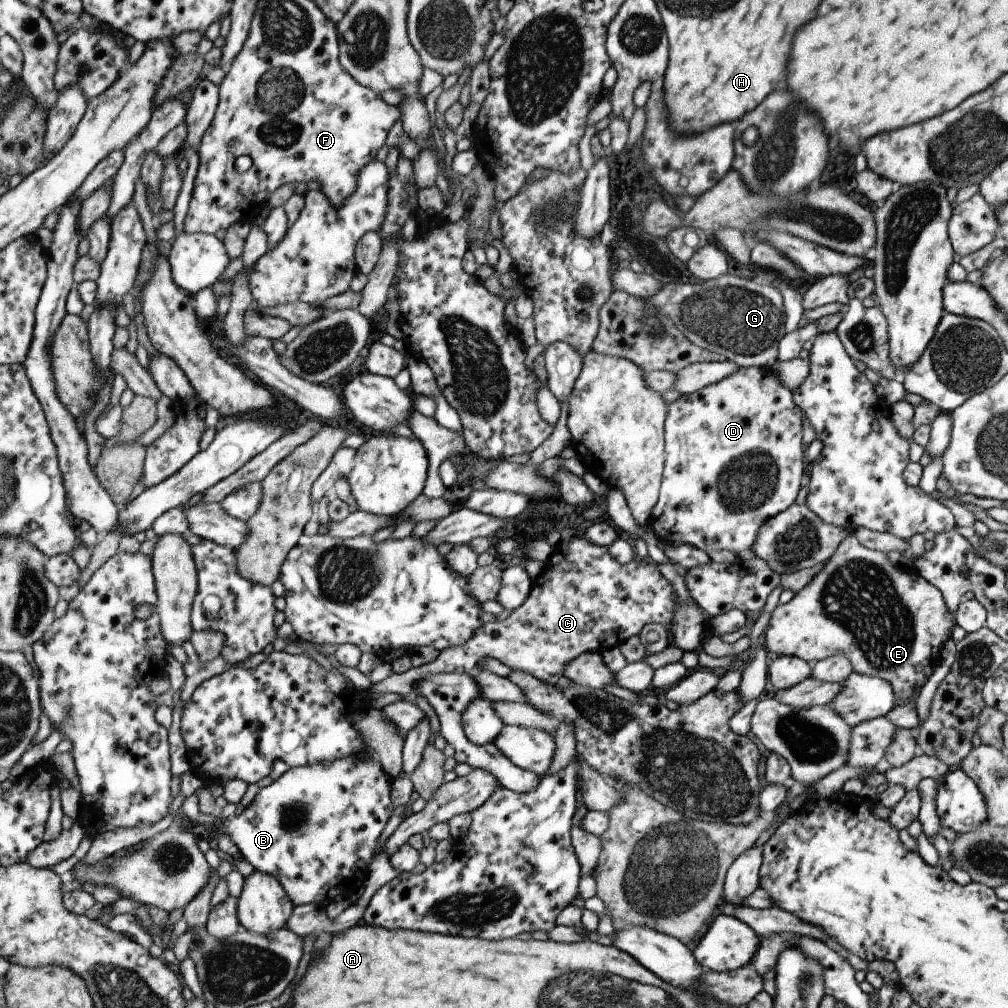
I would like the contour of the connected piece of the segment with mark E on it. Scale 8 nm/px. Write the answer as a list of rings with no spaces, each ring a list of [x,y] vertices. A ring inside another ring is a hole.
[[[849,532],[846,537],[839,543],[835,552],[822,564],[821,568],[808,580],[805,586],[802,586],[794,595],[786,602],[779,603],[771,613],[769,623],[765,627],[762,635],[762,640],[765,648],[769,651],[770,656],[787,655],[796,656],[806,663],[811,664],[815,661],[833,656],[837,653],[846,656],[850,660],[852,672],[858,675],[867,675],[879,677],[886,680],[892,688],[894,696],[894,706],[902,705],[905,700],[917,698],[920,688],[925,684],[929,676],[933,675],[937,668],[937,661],[941,646],[945,640],[950,638],[951,629],[955,625],[954,615],[947,612],[945,603],[942,599],[942,594],[932,585],[927,582],[922,576],[912,568],[899,567],[891,564],[887,553],[879,552],[878,550],[868,549],[861,546],[857,539]]]

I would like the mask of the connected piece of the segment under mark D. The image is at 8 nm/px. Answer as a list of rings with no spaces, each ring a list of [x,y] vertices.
[[[739,367],[729,376],[724,376],[718,383],[710,384],[692,392],[681,395],[679,398],[667,404],[664,420],[664,463],[662,477],[658,490],[658,499],[652,508],[650,518],[647,519],[645,528],[651,530],[657,540],[664,545],[671,543],[689,543],[695,548],[702,549],[705,554],[713,550],[727,550],[727,552],[739,552],[750,548],[754,543],[758,528],[772,516],[789,508],[798,495],[799,480],[803,474],[803,452],[801,452],[801,415],[802,412],[792,401],[792,392],[786,389],[781,381],[773,374],[769,367]]]

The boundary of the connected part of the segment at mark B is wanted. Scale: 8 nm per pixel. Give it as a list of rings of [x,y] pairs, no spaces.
[[[366,751],[362,755],[349,755],[339,757],[332,761],[323,761],[302,767],[290,767],[286,772],[280,775],[269,786],[262,787],[255,794],[252,802],[245,808],[239,808],[234,817],[228,817],[220,820],[218,825],[213,825],[213,831],[218,834],[226,834],[230,840],[237,846],[238,852],[245,861],[249,862],[254,870],[270,874],[278,879],[279,884],[290,897],[291,904],[295,907],[312,904],[325,910],[326,906],[337,897],[346,897],[349,893],[355,892],[357,888],[363,890],[362,882],[367,877],[368,866],[374,857],[374,850],[378,843],[380,832],[383,830],[393,805],[389,799],[389,790],[391,790],[391,777],[383,770],[377,759],[371,752]]]

